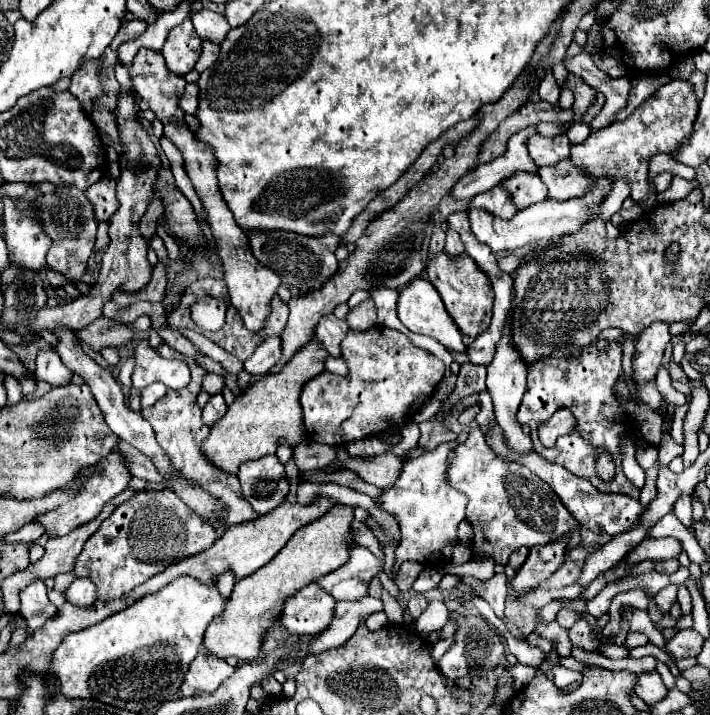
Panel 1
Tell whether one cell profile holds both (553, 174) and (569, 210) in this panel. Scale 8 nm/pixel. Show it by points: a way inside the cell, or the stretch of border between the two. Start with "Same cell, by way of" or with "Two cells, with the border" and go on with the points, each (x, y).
Two cells, with the border (549, 198), (559, 202), (577, 199), (595, 189), (601, 180), (613, 182)

